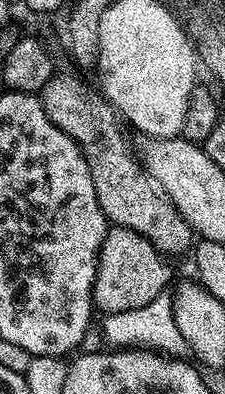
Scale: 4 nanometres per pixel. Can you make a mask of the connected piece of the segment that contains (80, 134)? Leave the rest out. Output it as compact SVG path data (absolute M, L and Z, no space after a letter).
M54 77L46 83L39 94L47 117L59 131L71 135L75 143L81 146L91 167L91 179L95 183L95 195L103 207L105 218L113 225L122 225L131 231L139 231L160 253L188 254L195 245L193 228L183 219L171 203L171 199L159 187L159 183L145 170L144 164L129 146L125 133L121 130L119 114L96 88L88 89L81 81L73 77Z

